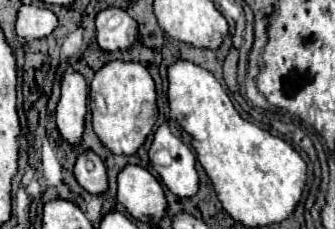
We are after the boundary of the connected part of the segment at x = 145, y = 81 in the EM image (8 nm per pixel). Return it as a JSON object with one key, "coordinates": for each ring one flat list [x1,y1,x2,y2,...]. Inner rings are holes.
{"coordinates":[[106,63,90,85,90,111,94,133,114,155,136,155,158,119,156,85,148,69,140,63]]}

